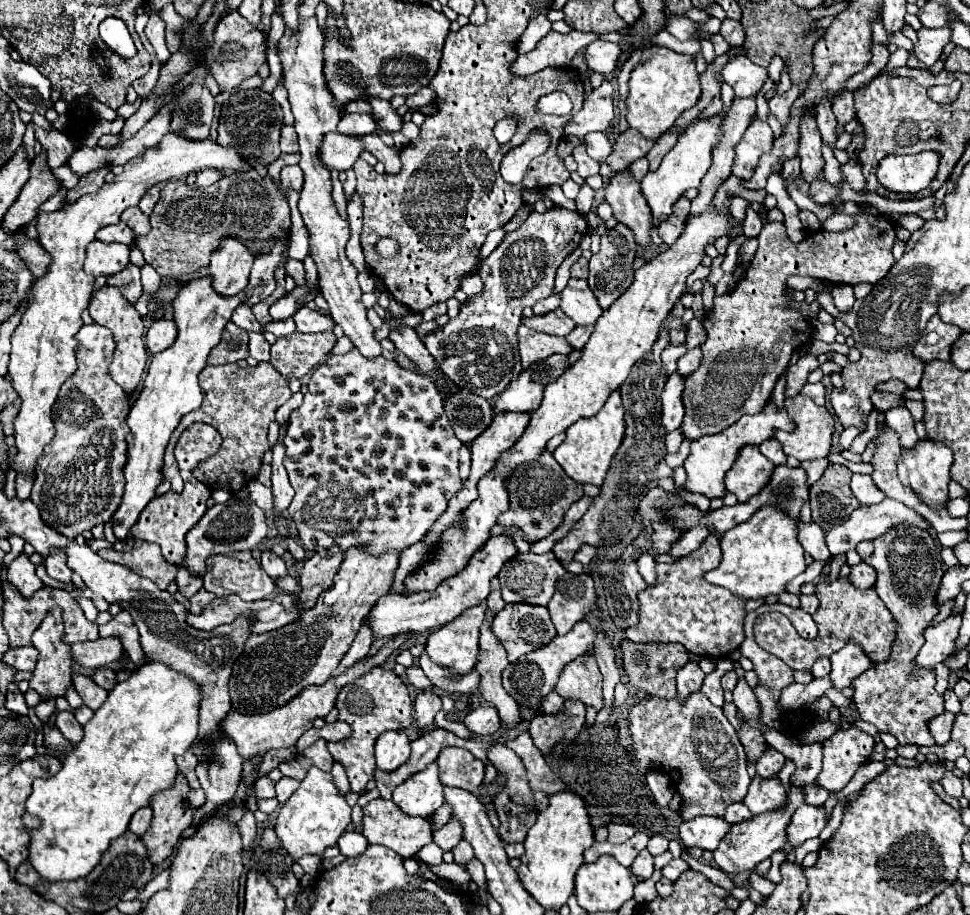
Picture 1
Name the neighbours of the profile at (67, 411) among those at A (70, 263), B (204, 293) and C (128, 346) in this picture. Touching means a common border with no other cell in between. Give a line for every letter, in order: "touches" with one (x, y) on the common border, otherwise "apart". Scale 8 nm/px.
A: touches (56, 400)
B: touches (124, 464)
C: touches (111, 358)

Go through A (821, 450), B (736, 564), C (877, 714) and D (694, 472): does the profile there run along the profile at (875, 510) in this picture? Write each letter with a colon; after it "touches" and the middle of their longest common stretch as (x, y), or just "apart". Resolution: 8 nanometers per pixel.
A: apart
B: apart
C: touches (902, 524)
D: apart

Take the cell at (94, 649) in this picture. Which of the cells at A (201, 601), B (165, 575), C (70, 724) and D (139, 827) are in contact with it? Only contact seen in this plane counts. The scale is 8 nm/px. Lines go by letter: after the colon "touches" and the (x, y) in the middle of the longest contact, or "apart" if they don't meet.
A: apart
B: apart
C: apart
D: apart

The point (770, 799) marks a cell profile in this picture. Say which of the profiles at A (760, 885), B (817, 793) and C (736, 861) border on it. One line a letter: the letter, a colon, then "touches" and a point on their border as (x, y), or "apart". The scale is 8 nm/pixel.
A: apart
B: apart
C: touches (775, 809)

